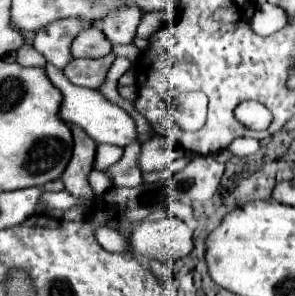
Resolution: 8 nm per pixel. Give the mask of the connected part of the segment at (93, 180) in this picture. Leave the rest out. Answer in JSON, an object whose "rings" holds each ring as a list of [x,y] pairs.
{"rings":[[[92,170],[88,176],[88,182],[90,182],[96,196],[102,196],[110,188],[110,178],[100,170]]]}

